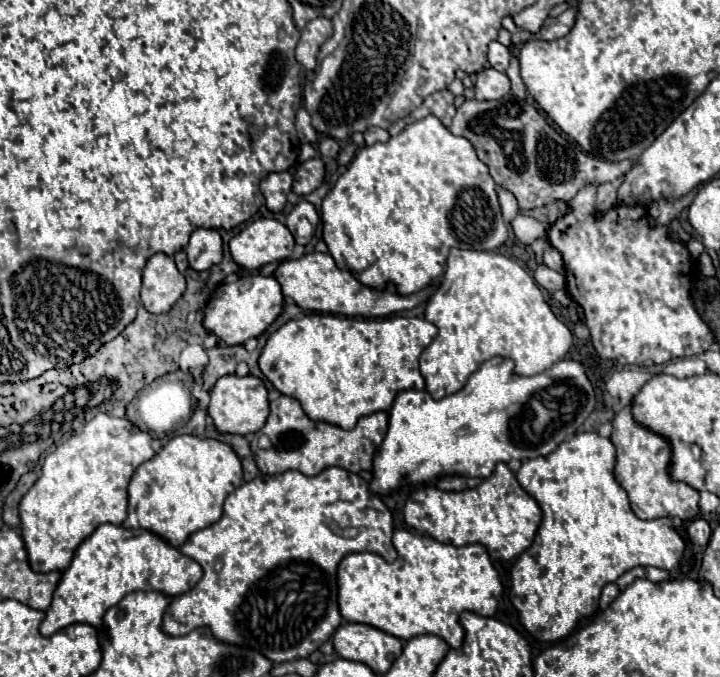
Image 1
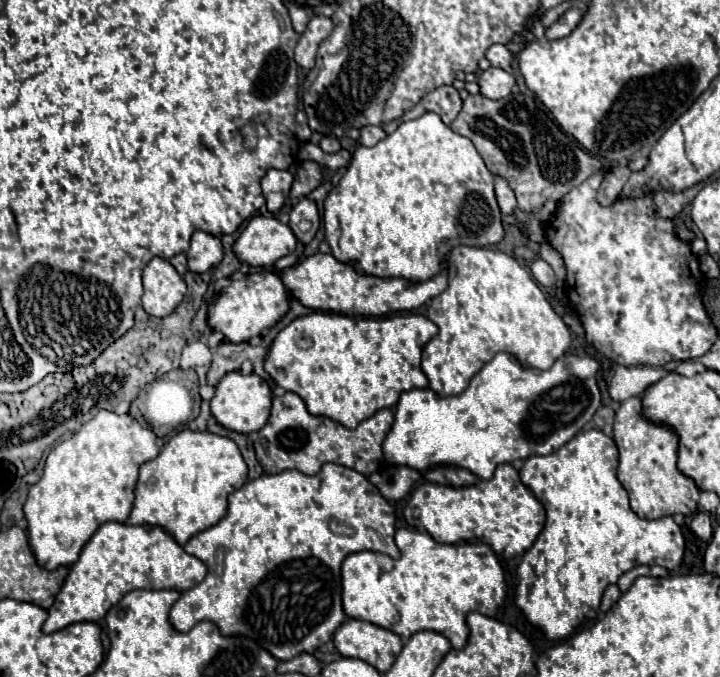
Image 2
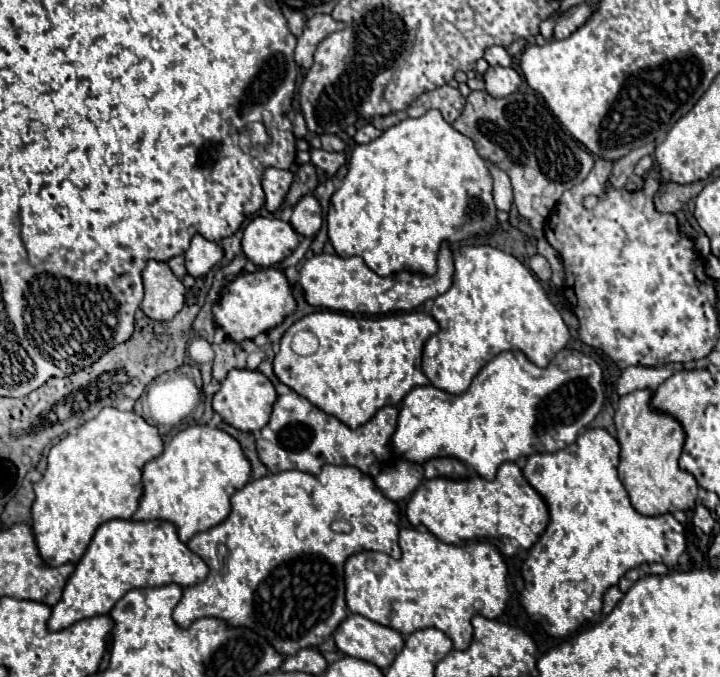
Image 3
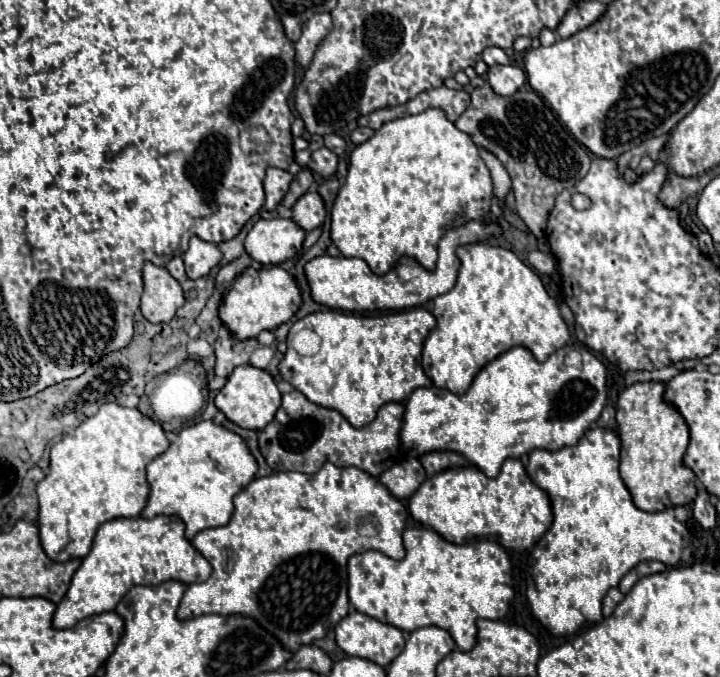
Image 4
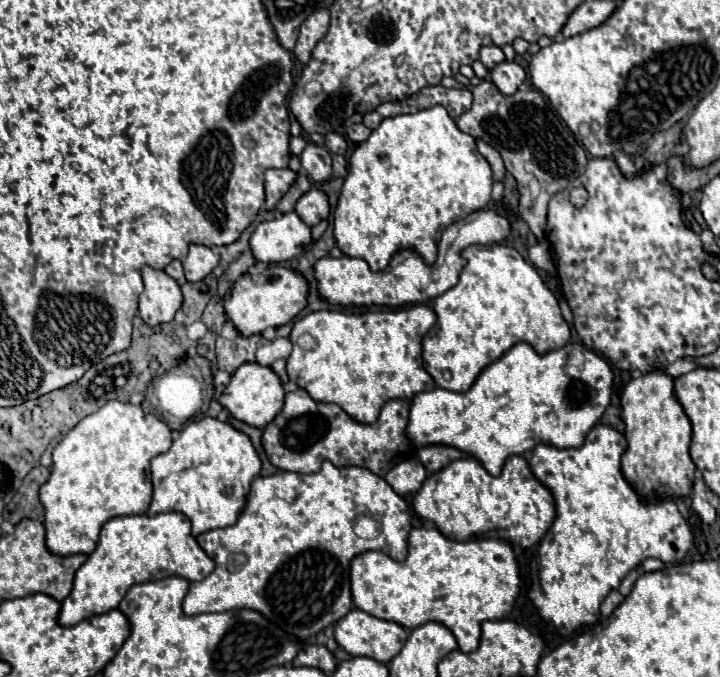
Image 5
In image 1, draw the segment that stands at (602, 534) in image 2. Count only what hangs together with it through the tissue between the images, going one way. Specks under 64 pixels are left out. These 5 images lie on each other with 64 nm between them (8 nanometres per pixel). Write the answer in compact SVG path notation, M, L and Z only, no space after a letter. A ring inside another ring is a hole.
M580 432L580 434L574 434L570 440L562 442L552 454L548 456L538 456L538 458L532 458L528 462L522 464L522 468L518 470L516 478L520 482L520 486L538 502L538 506L542 508L544 516L542 516L542 524L538 528L538 534L532 542L532 546L528 550L524 550L514 568L512 568L512 590L510 590L510 602L514 604L514 608L520 612L520 620L524 624L524 628L530 632L530 634L546 634L546 638L540 638L540 640L546 640L546 642L556 642L556 640L562 640L564 636L568 636L568 632L572 632L576 628L576 624L582 620L582 618L592 618L598 614L598 600L600 600L600 592L602 588L608 584L608 582L616 582L618 576L622 576L624 572L628 572L630 568L636 568L636 566L656 566L656 568L664 568L664 570L672 570L680 558L682 558L682 552L684 552L684 540L682 536L674 530L674 524L670 518L658 518L658 520L640 520L632 510L630 510L630 504L628 504L628 496L626 496L626 490L616 482L614 478L614 464L616 464L616 448L614 444L600 436L598 432Z

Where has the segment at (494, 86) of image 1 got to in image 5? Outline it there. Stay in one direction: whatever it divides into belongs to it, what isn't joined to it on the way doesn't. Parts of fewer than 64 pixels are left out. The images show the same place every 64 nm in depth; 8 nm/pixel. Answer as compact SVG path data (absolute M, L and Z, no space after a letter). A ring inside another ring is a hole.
M500 62L490 70L490 78L502 94L512 94L526 80L526 72L516 62Z

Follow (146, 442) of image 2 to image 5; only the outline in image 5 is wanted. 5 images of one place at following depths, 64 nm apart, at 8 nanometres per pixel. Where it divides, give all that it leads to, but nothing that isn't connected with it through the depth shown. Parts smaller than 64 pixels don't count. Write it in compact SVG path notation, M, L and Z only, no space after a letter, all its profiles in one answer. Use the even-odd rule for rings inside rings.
M106 402L98 412L80 420L54 448L54 466L48 482L40 488L40 500L44 504L46 546L58 556L90 554L100 536L100 528L116 516L146 514L152 500L152 480L148 474L150 460L172 446L172 430L154 414L146 414L140 404Z

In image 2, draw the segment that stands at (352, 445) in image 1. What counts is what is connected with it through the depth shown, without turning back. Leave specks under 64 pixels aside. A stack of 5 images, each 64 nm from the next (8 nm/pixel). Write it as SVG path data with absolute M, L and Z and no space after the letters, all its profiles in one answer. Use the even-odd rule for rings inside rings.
M286 392L284 396L274 398L270 420L258 432L258 440L254 442L254 448L256 448L258 462L266 474L284 472L290 468L300 470L304 474L316 474L320 472L322 464L334 462L352 468L364 476L370 476L384 470L386 466L382 442L392 428L392 420L394 420L394 412L390 408L384 408L378 410L372 418L364 420L358 428L350 430L338 424L336 420L310 414L304 400L298 394ZM262 440L266 440L268 444L264 446Z

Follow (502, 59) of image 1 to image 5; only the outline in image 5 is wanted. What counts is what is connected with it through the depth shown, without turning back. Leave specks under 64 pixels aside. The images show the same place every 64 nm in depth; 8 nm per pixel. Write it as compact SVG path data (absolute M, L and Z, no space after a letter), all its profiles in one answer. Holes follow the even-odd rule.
M484 46L484 48L480 48L480 62L488 70L492 70L496 64L504 62L504 52L498 46Z

